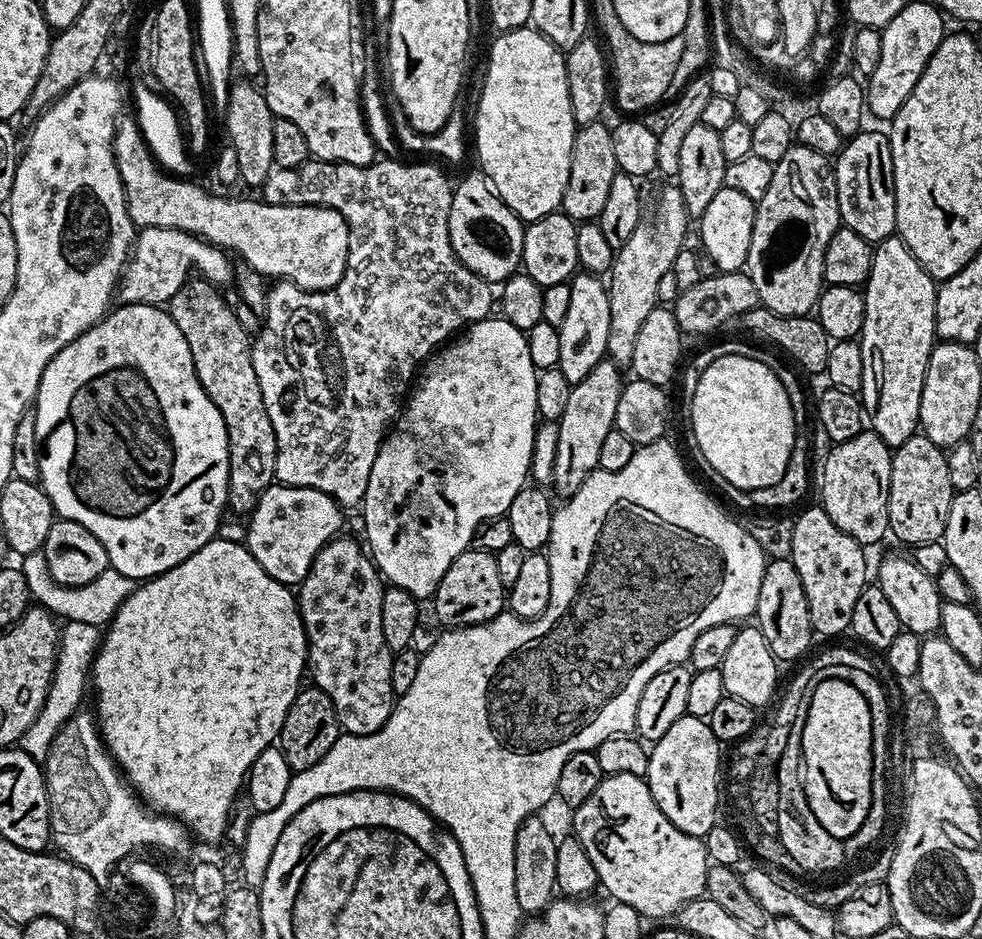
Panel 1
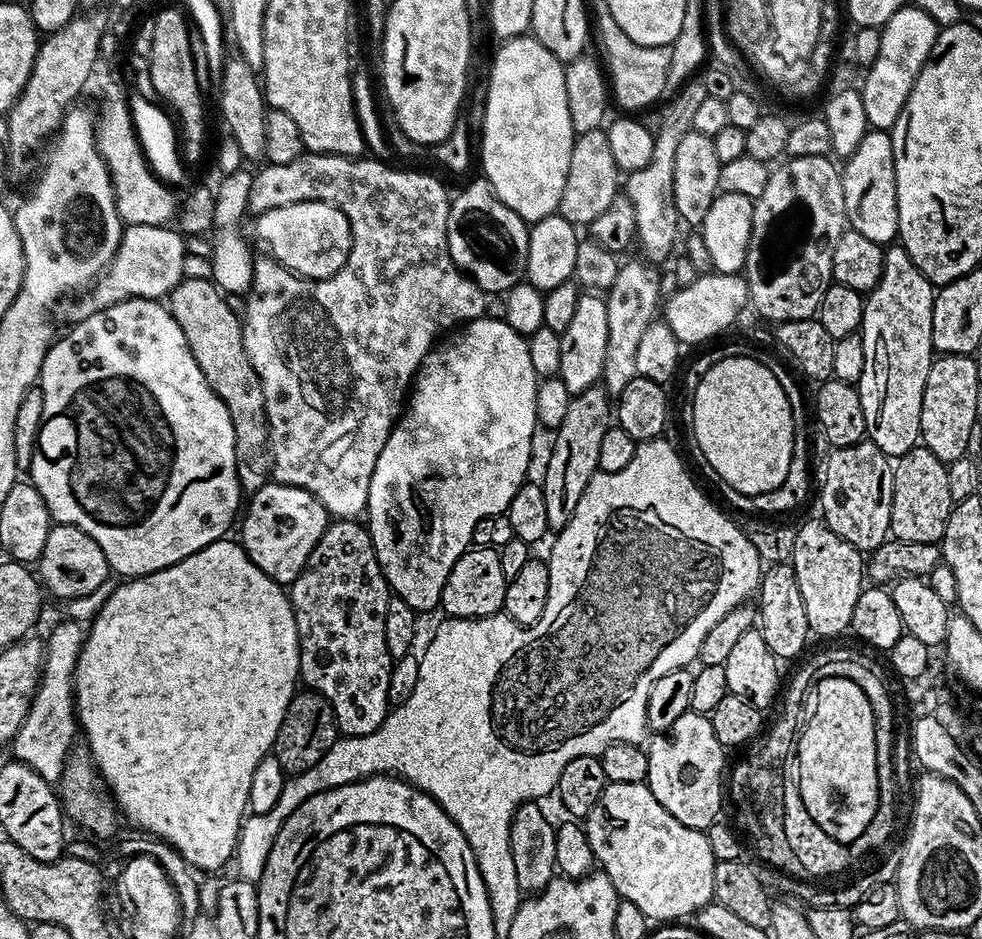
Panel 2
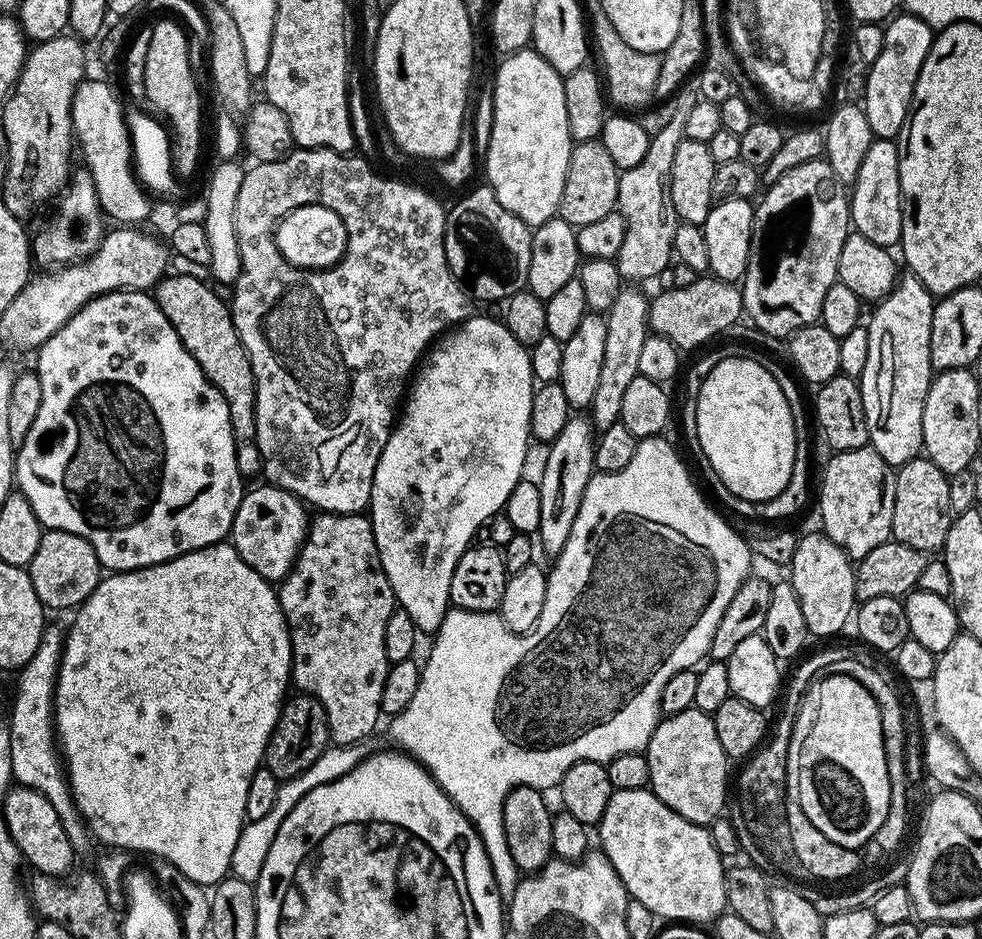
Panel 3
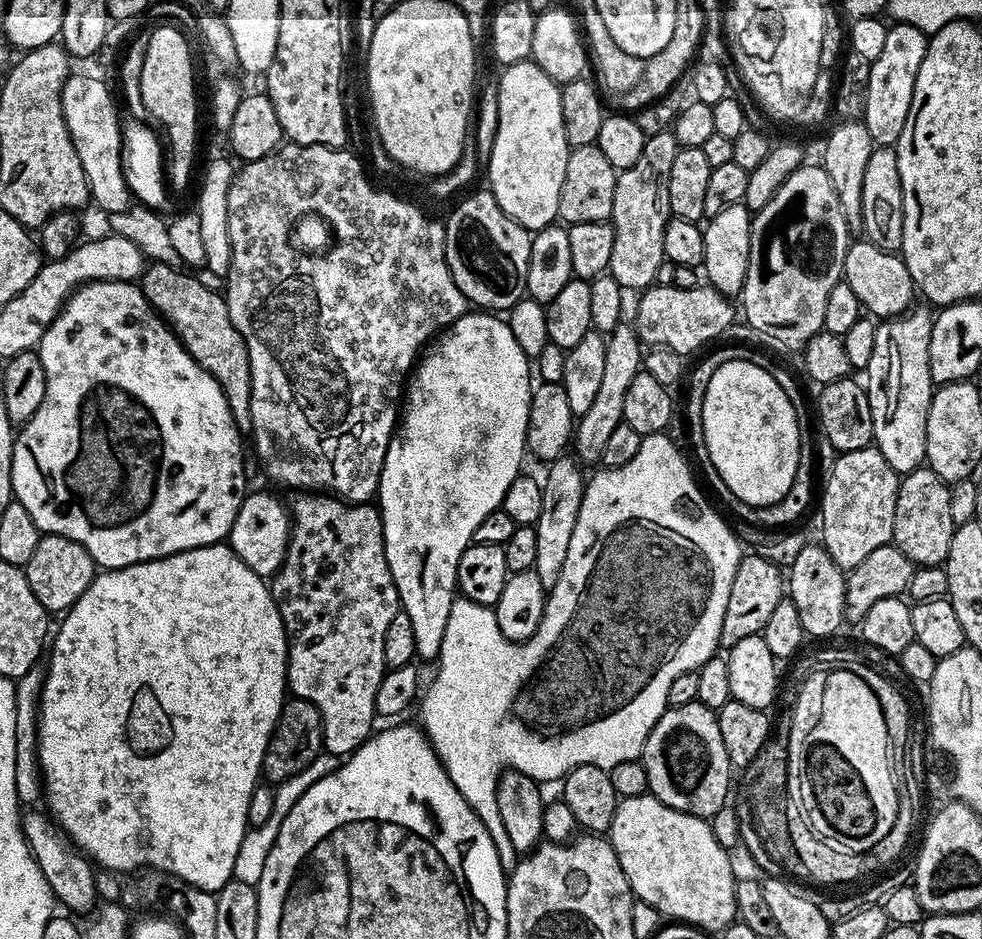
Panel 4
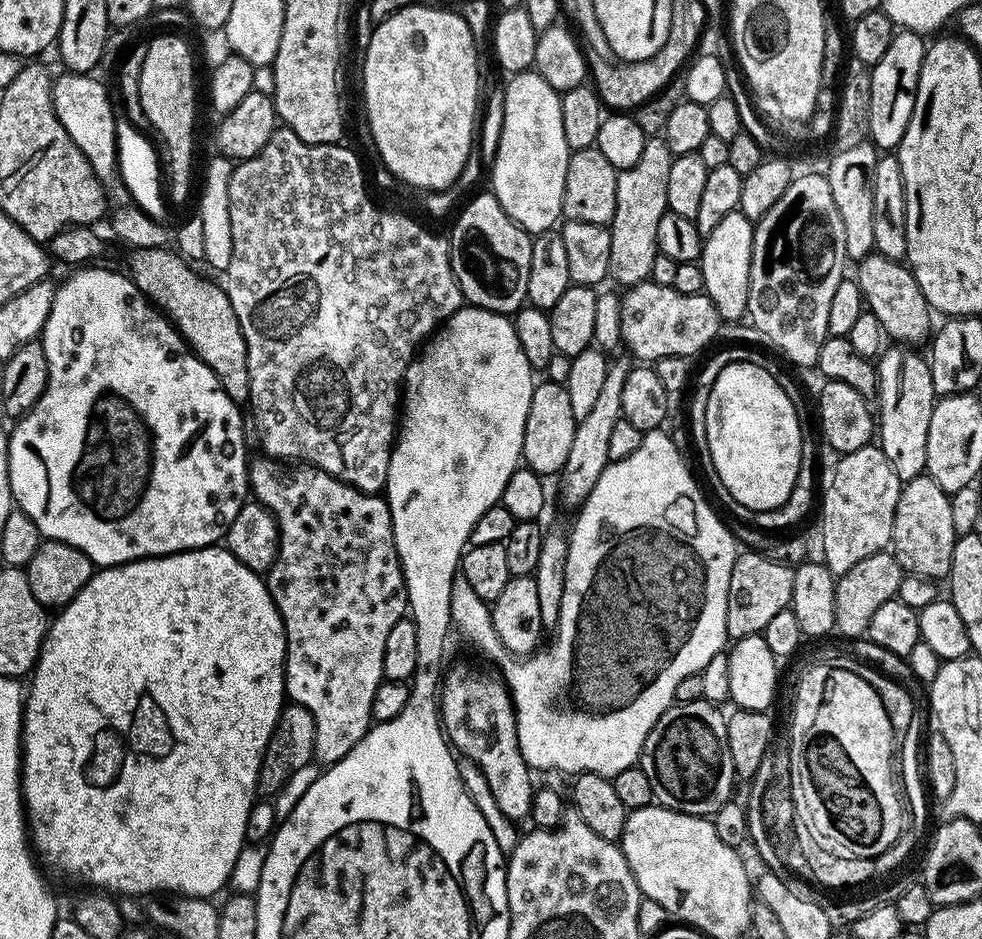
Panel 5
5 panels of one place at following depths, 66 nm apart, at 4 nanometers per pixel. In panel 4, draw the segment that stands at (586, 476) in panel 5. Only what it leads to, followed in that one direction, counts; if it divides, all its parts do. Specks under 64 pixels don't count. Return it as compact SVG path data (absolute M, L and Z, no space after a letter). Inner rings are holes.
M621 322L606 336L606 367L603 368L602 382L598 385L598 394L590 405L586 414L578 417L574 424L574 456L577 461L585 465L596 464L602 450L606 448L606 441L610 438L614 426L622 423L624 406L626 404L626 390L630 390L630 382L642 371L642 341L635 327L631 323Z

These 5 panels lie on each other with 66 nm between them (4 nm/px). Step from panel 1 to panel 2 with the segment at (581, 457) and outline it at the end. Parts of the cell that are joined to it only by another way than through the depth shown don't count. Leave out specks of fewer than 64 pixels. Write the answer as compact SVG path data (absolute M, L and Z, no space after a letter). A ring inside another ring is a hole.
M603 387L587 388L573 395L570 410L566 410L566 418L562 418L560 427L555 429L556 441L552 444L552 453L548 456L542 479L546 518L553 533L560 532L570 522L570 518L574 518L574 506L578 506L578 498L582 498L590 478L598 471L598 449L602 434L606 434L609 426L610 397Z

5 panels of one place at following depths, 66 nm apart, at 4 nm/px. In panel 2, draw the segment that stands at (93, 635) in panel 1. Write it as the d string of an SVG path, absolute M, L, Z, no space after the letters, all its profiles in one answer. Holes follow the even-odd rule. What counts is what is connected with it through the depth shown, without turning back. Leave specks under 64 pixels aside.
M63 619L44 640L45 655L43 670L37 681L35 696L28 714L14 736L10 751L19 763L34 770L48 784L59 783L64 761L71 751L71 742L78 732L75 718L75 692L73 690L73 672L76 669L77 655L84 644L85 631L79 621Z

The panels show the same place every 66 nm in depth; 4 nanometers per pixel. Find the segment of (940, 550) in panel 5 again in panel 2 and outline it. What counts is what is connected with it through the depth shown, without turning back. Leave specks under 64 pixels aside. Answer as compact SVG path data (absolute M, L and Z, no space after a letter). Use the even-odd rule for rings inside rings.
M923 446L911 448L895 461L890 506L890 532L895 539L905 540L907 544L940 544L943 541L946 522L954 507L950 485L946 483L947 473L945 461Z

